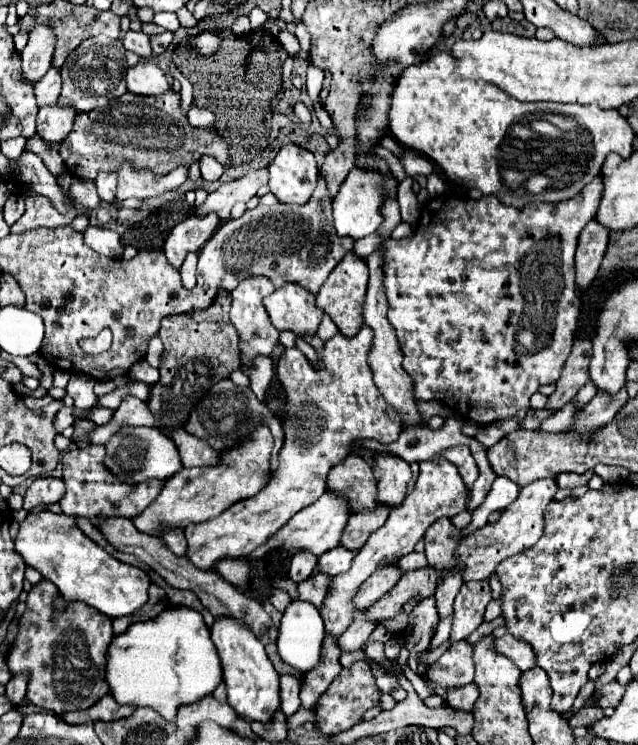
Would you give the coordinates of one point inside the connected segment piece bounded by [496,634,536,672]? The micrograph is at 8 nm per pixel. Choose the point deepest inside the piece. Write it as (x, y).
(522, 655)

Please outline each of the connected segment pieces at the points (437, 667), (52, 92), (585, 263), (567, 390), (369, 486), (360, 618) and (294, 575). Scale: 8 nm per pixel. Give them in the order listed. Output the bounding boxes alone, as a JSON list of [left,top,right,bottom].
[[428,640,474,688],[34,64,62,106],[576,218,610,288],[548,338,590,410],[328,452,378,512],[338,610,378,652],[288,550,316,584]]

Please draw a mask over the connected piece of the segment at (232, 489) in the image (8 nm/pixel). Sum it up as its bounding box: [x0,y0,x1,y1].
[132,426,274,534]

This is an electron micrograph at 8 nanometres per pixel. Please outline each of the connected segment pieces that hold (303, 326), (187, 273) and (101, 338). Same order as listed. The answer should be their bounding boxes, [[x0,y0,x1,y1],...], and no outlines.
[[264,282,324,336],[180,252,198,288],[80,328,112,354]]

